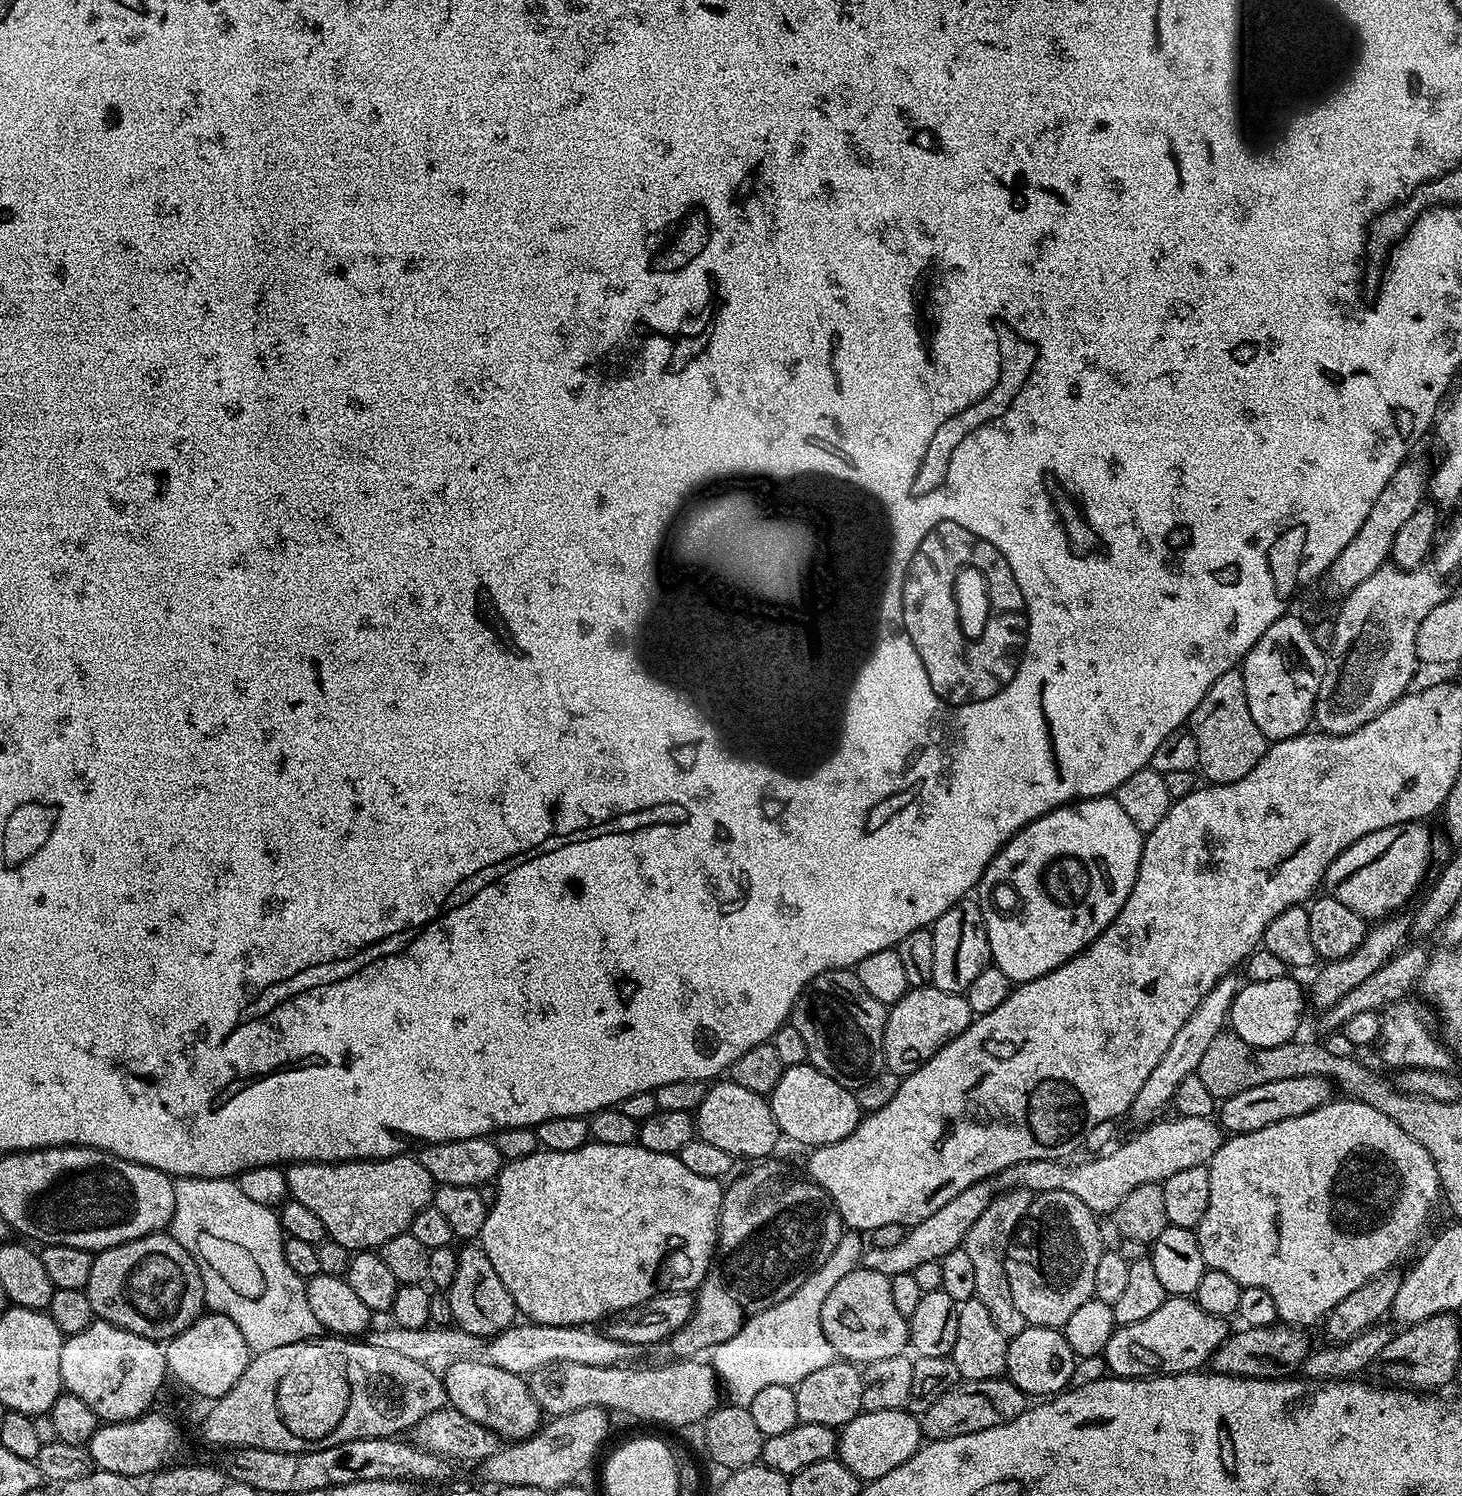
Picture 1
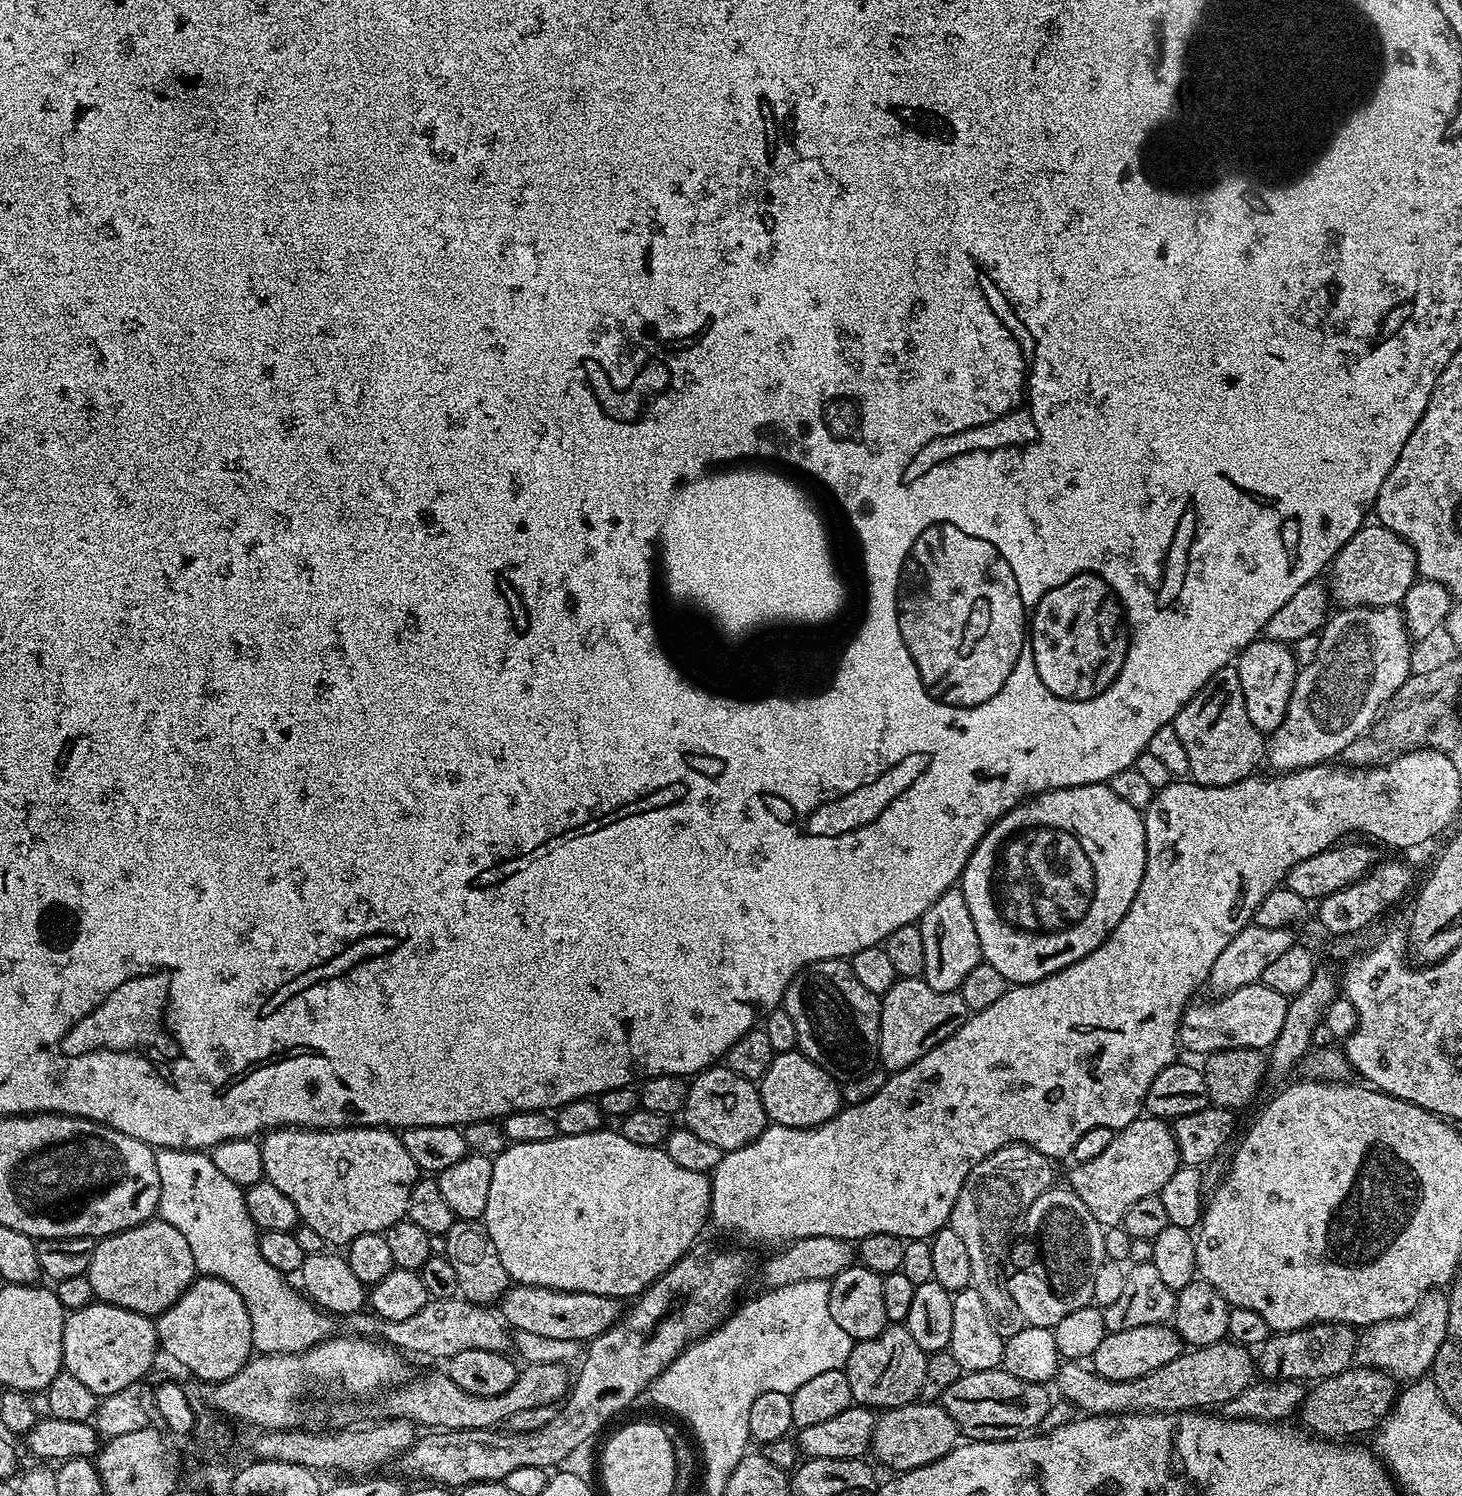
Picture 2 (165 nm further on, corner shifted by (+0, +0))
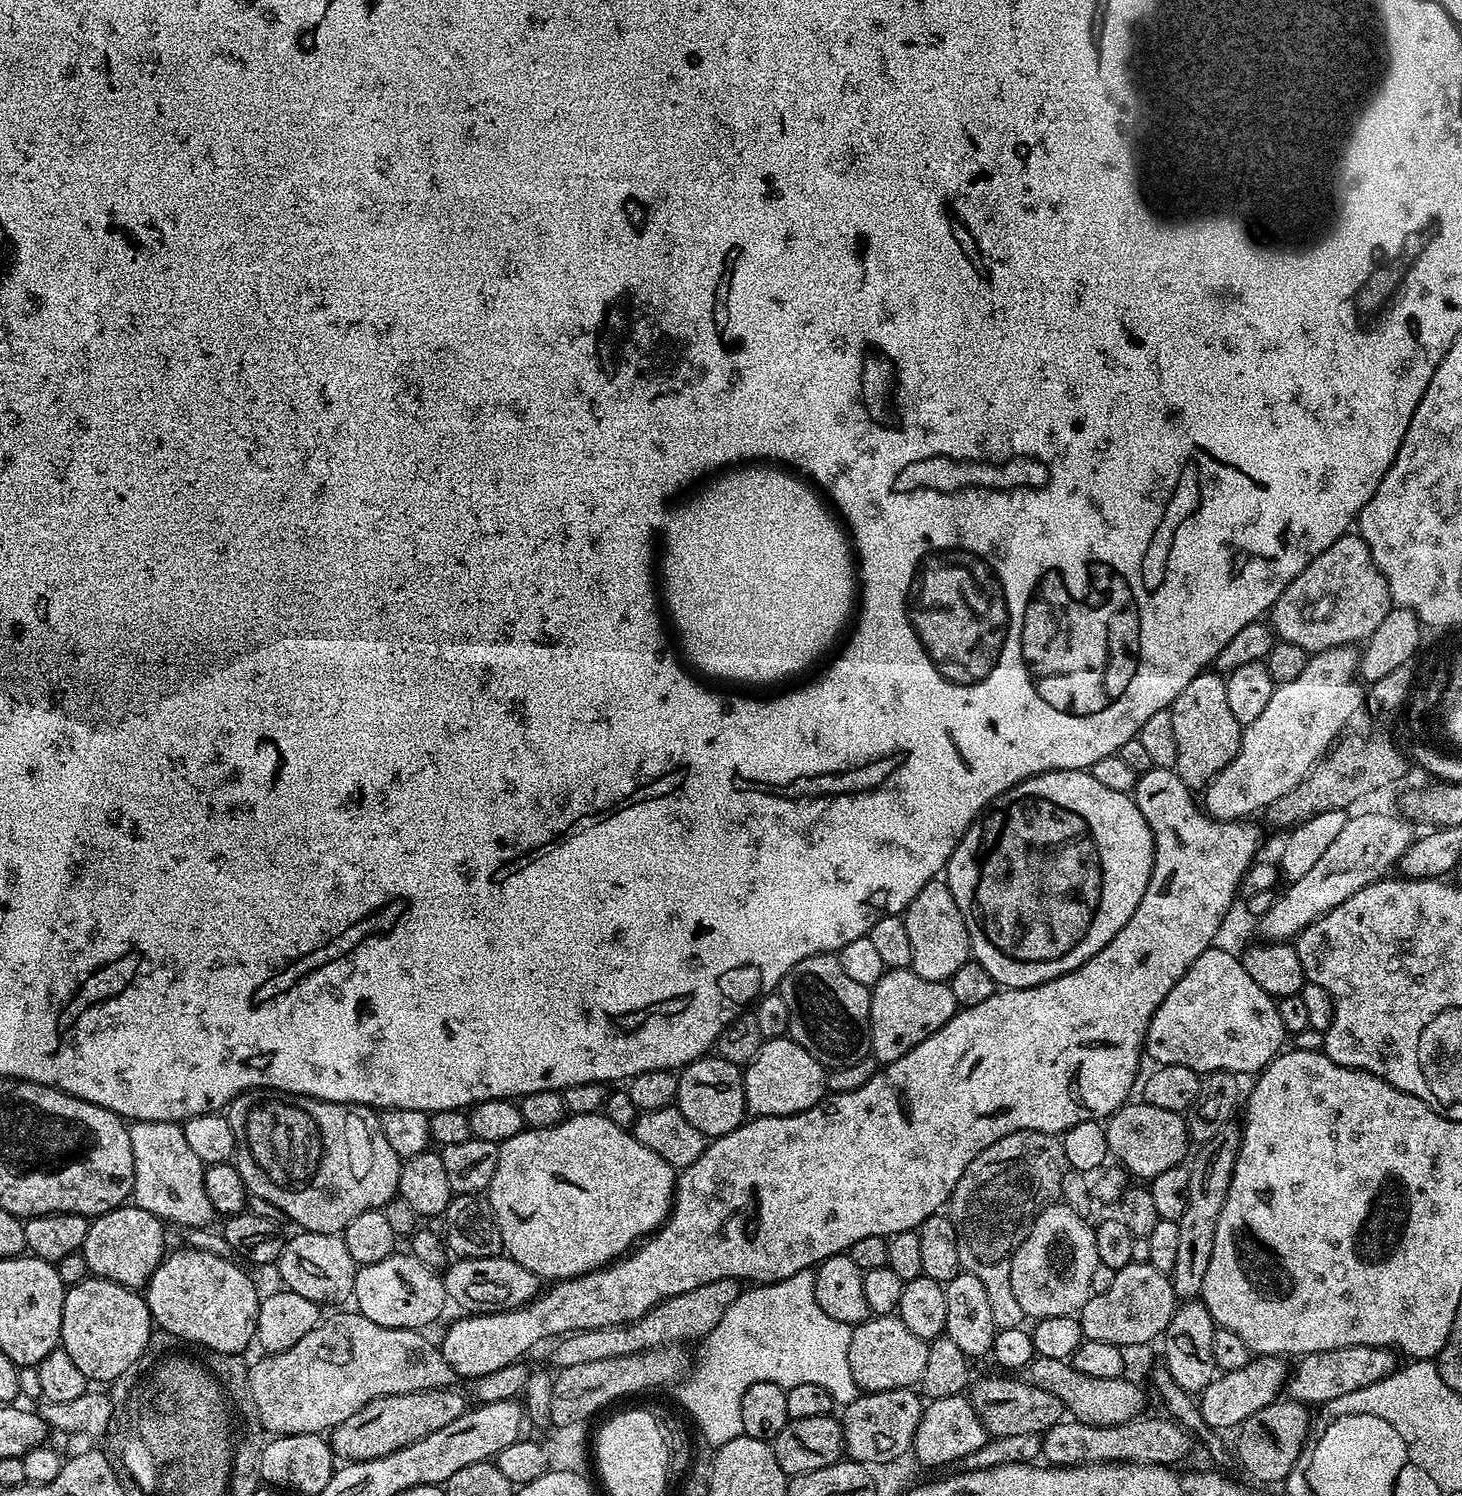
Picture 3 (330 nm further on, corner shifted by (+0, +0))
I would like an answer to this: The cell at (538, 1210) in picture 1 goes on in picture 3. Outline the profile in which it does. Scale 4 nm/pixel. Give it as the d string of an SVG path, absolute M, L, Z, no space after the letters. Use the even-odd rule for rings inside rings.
M586 1114L585 1116L568 1116L549 1128L528 1128L514 1134L514 1138L501 1144L498 1170L494 1170L494 1178L488 1187L486 1199L498 1222L498 1230L502 1234L506 1255L514 1262L518 1262L518 1266L526 1266L526 1270L540 1277L541 1281L559 1282L569 1280L572 1276L584 1276L587 1272L593 1272L599 1268L607 1268L621 1256L631 1253L637 1242L651 1236L668 1219L668 1214L672 1211L677 1179L677 1169L671 1168L666 1158L658 1158L654 1150L646 1150L646 1146L642 1146L642 1142L638 1142L629 1129L614 1126L614 1122L610 1122L610 1118L606 1118L603 1114Z

